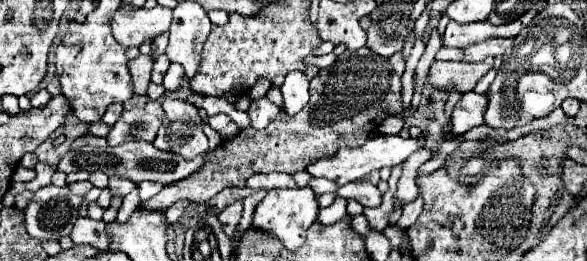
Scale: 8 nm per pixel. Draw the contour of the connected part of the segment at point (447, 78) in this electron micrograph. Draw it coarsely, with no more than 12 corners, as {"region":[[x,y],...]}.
{"region":[[433,61],[429,79],[435,89],[449,85],[463,93],[494,66],[478,63]]}

